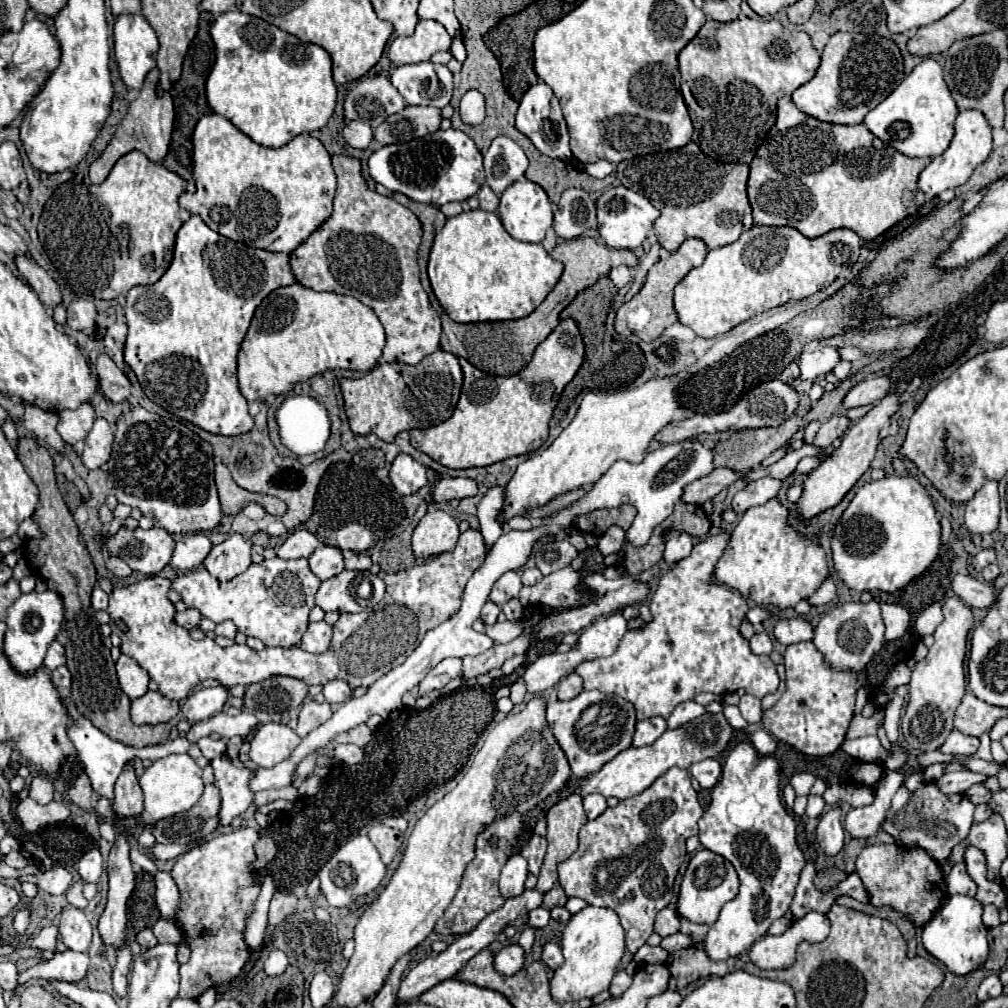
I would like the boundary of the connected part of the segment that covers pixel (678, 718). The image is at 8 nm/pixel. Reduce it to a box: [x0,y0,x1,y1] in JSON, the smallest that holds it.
[667,701,705,729]

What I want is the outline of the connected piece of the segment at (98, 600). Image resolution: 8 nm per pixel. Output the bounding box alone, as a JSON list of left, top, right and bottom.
[91,585,107,611]

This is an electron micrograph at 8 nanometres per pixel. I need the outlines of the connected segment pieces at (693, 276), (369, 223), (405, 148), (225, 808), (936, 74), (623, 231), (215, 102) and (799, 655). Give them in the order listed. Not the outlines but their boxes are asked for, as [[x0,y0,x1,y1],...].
[[677,225,861,337],[291,155,441,365],[369,129,485,207],[211,757,253,827],[863,57,957,157],[597,185,659,249],[207,9,337,149],[763,641,857,755]]

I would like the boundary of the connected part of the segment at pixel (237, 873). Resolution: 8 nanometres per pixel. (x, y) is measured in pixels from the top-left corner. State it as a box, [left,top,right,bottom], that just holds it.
[171,827,261,999]

